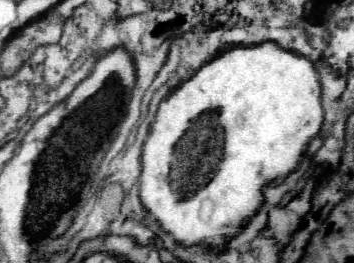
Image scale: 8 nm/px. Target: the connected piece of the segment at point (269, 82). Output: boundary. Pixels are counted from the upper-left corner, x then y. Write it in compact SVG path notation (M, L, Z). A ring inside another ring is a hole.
M261 43L255 47L231 47L211 63L205 63L189 81L181 83L161 105L157 117L149 129L149 137L143 145L143 171L139 177L141 203L153 215L161 227L181 245L209 245L225 247L247 221L257 215L265 203L265 187L285 179L299 167L299 161L309 141L321 131L323 107L321 107L321 83L313 63L291 51L283 51L277 43ZM209 115L209 155L223 155L221 167L211 183L191 195L189 199L173 197L169 187L169 163L173 163L173 149L189 131L195 121Z

